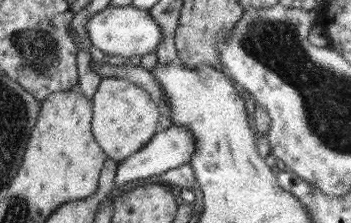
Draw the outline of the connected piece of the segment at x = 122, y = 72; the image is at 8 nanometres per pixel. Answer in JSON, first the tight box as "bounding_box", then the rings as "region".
{"bounding_box":[90,61,168,106],"region":[[[91,61],[90,67],[101,77],[114,77],[133,82],[138,87],[146,90],[157,106],[168,106],[165,90],[160,87],[160,82],[154,78],[154,75],[143,66],[130,63],[115,66],[100,61]]]}

